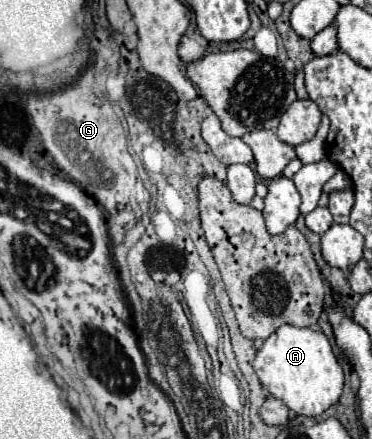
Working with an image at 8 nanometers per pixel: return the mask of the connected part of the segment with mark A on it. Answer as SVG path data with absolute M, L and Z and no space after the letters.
M282 325L272 333L256 353L254 371L276 399L284 401L294 413L306 417L318 417L330 405L336 405L344 387L344 373L332 353L330 341L322 331L312 331L308 327Z

